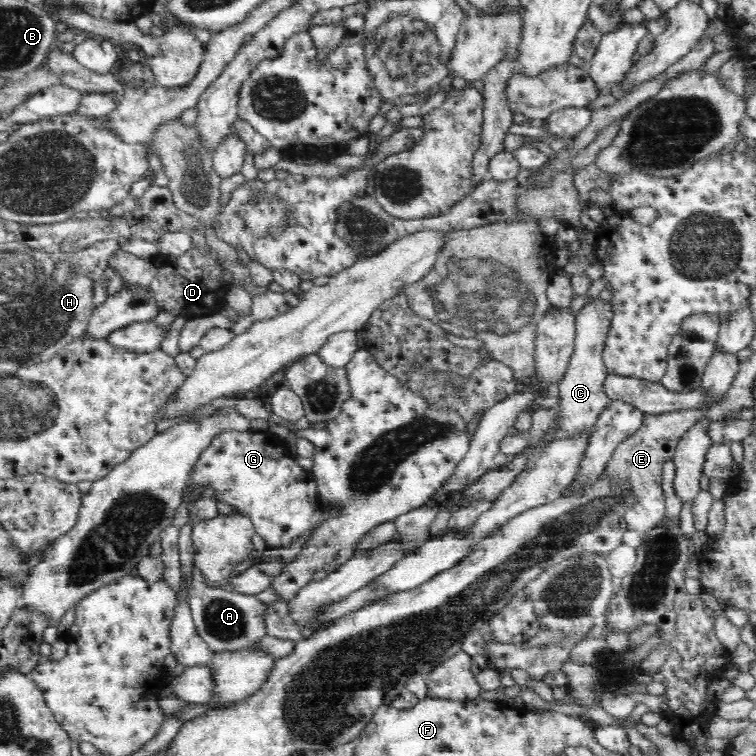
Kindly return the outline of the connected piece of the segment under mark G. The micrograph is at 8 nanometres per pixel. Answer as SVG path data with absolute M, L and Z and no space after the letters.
M225 429L224 432L212 436L212 440L196 458L196 464L190 470L188 482L182 490L182 498L184 497L184 502L189 504L188 509L192 508L192 503L203 498L206 490L212 490L212 502L218 500L229 504L238 513L246 516L252 523L254 532L266 541L267 548L288 548L296 538L316 527L321 522L324 512L313 473L298 465L295 456L289 451L287 442L279 438L273 430L240 432L239 429Z

